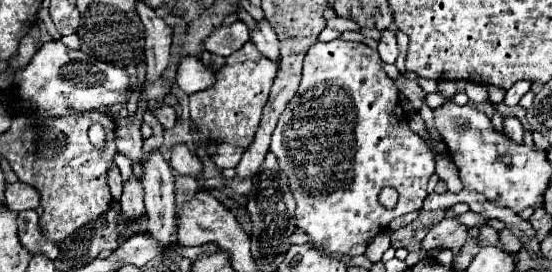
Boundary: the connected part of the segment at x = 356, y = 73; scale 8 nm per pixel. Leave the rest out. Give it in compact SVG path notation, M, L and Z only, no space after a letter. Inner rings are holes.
M342 38L314 42L310 46L304 58L300 88L276 124L270 152L276 154L280 170L288 176L290 190L298 202L296 226L310 236L314 248L330 256L342 256L352 246L370 242L392 218L420 210L428 196L426 184L434 174L434 154L428 144L408 128L406 114L398 100L398 88L384 72L378 52L362 42ZM384 186L392 186L398 192L394 210L378 202L378 194Z

